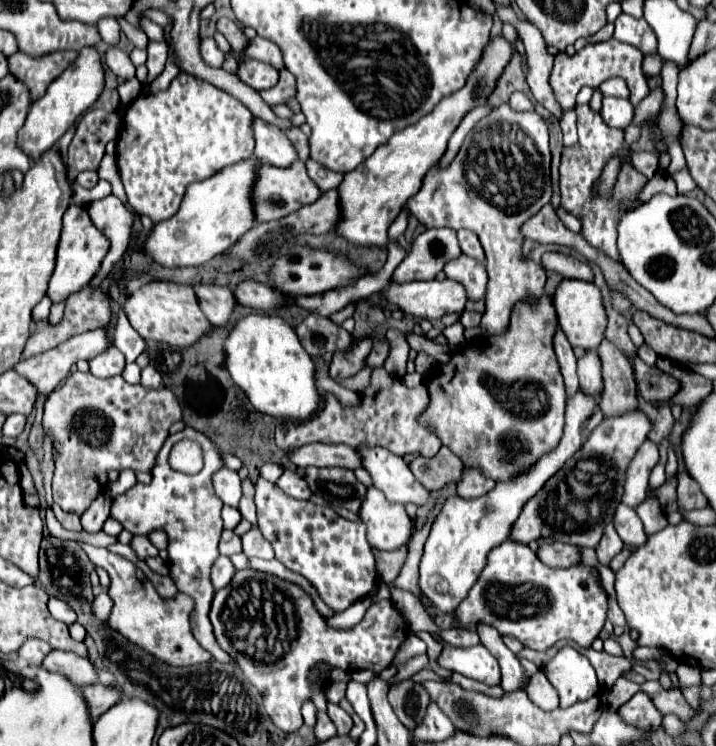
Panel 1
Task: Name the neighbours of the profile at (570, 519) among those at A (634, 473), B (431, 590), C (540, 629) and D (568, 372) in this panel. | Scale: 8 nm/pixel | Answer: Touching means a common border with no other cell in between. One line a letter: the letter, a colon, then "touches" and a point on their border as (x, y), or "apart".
A: touches (625, 469)
B: touches (544, 485)
C: touches (519, 541)
D: apart

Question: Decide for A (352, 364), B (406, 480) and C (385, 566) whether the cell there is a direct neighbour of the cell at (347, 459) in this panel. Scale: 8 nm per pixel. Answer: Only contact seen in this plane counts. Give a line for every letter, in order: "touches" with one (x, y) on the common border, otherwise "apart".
A: apart
B: touches (359, 456)
C: apart

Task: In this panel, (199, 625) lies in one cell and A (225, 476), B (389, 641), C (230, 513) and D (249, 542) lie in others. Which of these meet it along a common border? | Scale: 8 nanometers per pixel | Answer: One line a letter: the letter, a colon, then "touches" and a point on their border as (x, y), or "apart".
A: touches (214, 488)
B: touches (213, 630)
C: touches (221, 517)
D: apart

